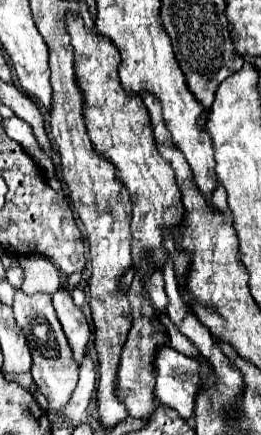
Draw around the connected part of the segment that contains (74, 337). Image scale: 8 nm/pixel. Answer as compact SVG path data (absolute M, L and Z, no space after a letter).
M61 283L61 287L53 293L53 307L55 307L57 319L67 335L69 347L73 351L73 359L77 361L77 365L81 365L81 361L87 353L91 327L87 323L85 313L79 307L75 307L69 291L65 289L65 283Z

